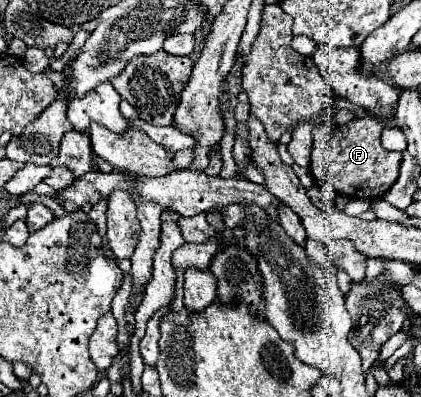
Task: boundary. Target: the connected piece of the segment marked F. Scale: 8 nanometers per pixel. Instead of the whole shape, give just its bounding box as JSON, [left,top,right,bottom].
[310,117,402,199]

